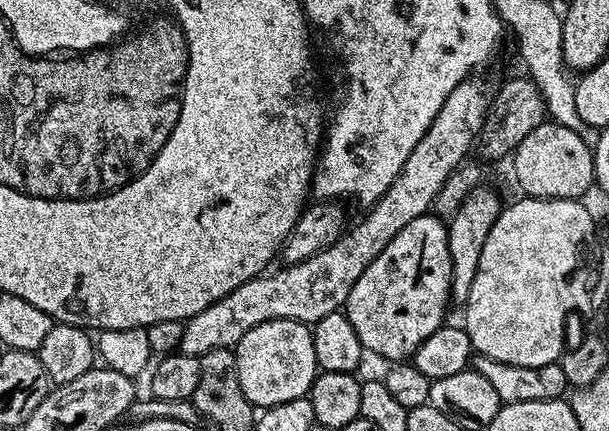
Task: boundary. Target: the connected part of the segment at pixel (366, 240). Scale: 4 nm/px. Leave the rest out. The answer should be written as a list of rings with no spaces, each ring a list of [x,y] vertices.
[[[481,75],[465,77],[463,83],[459,83],[459,87],[455,87],[455,91],[451,91],[451,95],[447,95],[447,103],[443,103],[443,107],[439,107],[439,115],[435,115],[427,135],[423,135],[423,139],[419,139],[419,143],[415,143],[415,151],[411,151],[411,155],[407,155],[407,159],[403,163],[399,175],[395,175],[391,187],[387,187],[387,191],[374,205],[368,206],[366,213],[369,214],[354,229],[353,226],[346,228],[345,232],[341,234],[341,238],[335,243],[331,243],[331,247],[327,247],[299,263],[285,265],[278,273],[270,272],[268,275],[259,275],[255,279],[243,283],[243,287],[235,287],[235,291],[231,291],[231,295],[223,295],[223,299],[211,303],[211,307],[207,307],[207,311],[199,311],[199,315],[190,317],[188,321],[184,322],[185,330],[179,348],[180,352],[201,358],[212,349],[233,349],[239,343],[239,339],[243,339],[243,335],[247,335],[247,331],[251,331],[251,327],[259,327],[259,323],[278,321],[279,319],[316,323],[319,319],[323,319],[323,315],[338,312],[344,306],[345,300],[351,295],[351,287],[355,287],[359,275],[363,275],[363,271],[367,271],[367,267],[379,256],[383,247],[387,247],[387,243],[391,243],[391,239],[395,239],[395,235],[399,235],[399,231],[403,231],[403,227],[407,227],[407,223],[411,223],[411,219],[426,216],[434,208],[437,196],[443,191],[448,177],[470,156],[468,155],[469,148],[472,145],[474,148],[475,142],[480,138],[481,129],[485,125],[485,117],[489,114],[491,100],[491,88],[489,89],[488,83],[483,78],[477,76]]]

